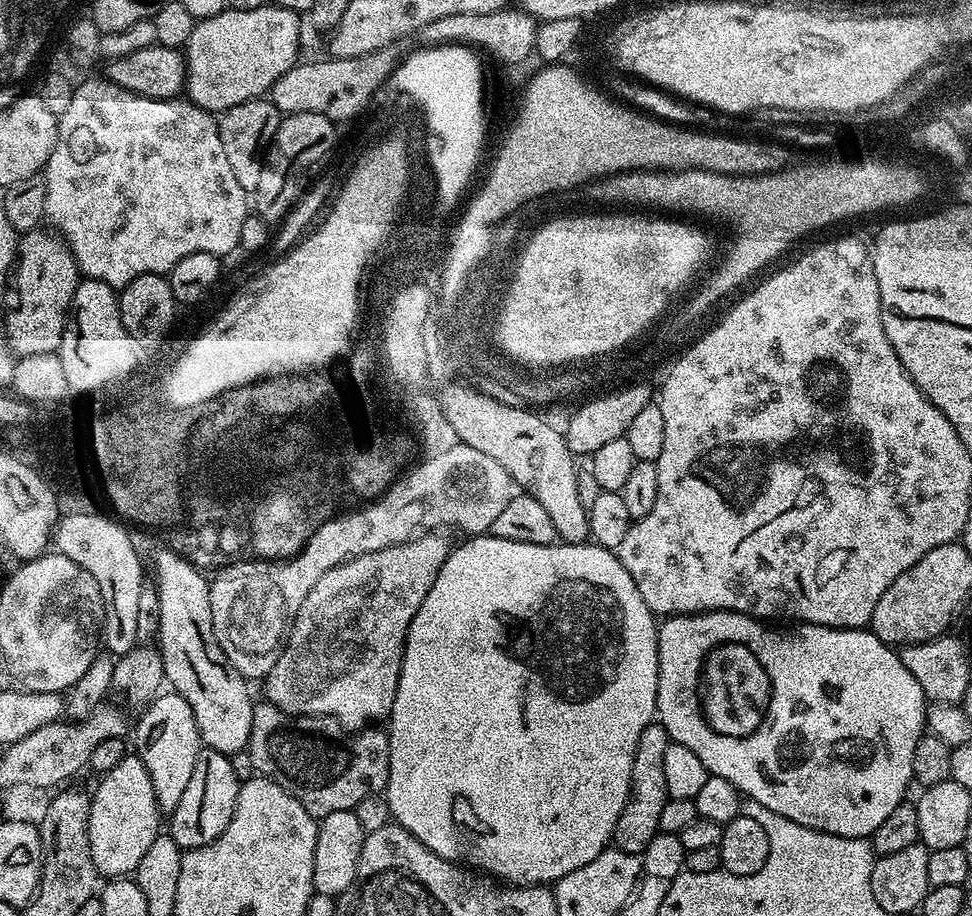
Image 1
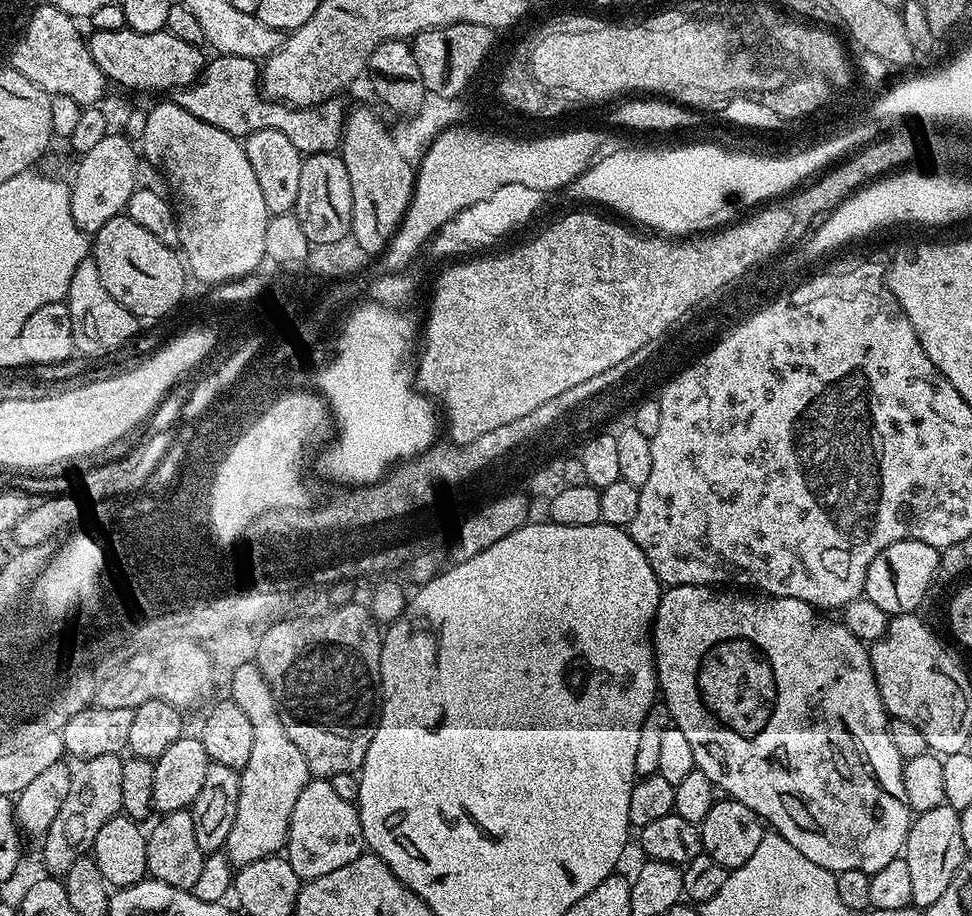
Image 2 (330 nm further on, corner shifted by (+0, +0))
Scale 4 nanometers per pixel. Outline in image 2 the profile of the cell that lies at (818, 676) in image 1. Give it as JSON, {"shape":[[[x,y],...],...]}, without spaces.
{"shape":[[[703,584],[702,586],[668,586],[661,591],[660,601],[658,602],[658,610],[656,616],[652,620],[652,651],[654,653],[654,663],[656,665],[656,679],[658,681],[658,692],[662,697],[662,702],[668,707],[668,713],[672,716],[672,722],[675,728],[682,730],[682,734],[686,734],[686,742],[690,742],[690,746],[694,749],[694,762],[699,772],[706,774],[706,778],[710,778],[710,782],[715,784],[717,789],[725,797],[742,802],[742,806],[750,806],[750,810],[754,810],[756,815],[764,821],[765,825],[771,831],[776,832],[782,838],[786,838],[786,842],[790,842],[790,846],[795,846],[801,854],[810,858],[810,862],[822,866],[826,870],[837,873],[842,870],[862,870],[866,873],[877,872],[882,870],[882,866],[887,866],[890,862],[894,862],[904,851],[904,843],[908,837],[908,827],[912,825],[914,813],[906,802],[906,790],[902,786],[902,770],[904,769],[904,759],[898,754],[897,747],[891,741],[888,733],[888,723],[890,717],[888,711],[884,709],[882,702],[882,694],[876,685],[876,678],[872,673],[872,663],[868,657],[869,649],[866,647],[865,641],[860,640],[854,634],[850,634],[850,630],[839,619],[827,620],[827,615],[821,614],[812,605],[802,602],[798,598],[786,598],[785,596],[767,596],[764,594],[748,594],[752,596],[735,596],[734,593],[728,592],[732,590],[721,590],[716,586]]]}

